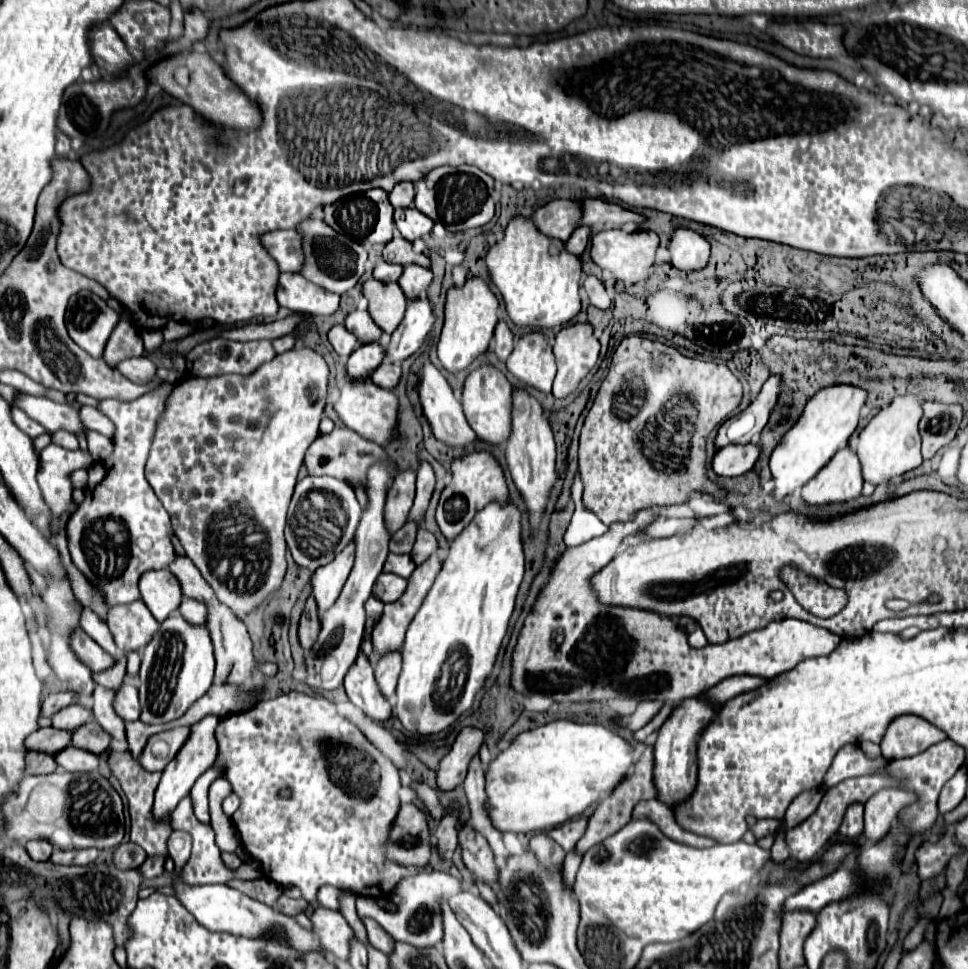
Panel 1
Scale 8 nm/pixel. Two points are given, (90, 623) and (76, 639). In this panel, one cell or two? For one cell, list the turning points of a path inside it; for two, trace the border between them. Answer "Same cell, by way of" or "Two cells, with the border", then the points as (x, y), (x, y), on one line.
Two cells, with the border (80, 627), (103, 650), (106, 650), (118, 659)

